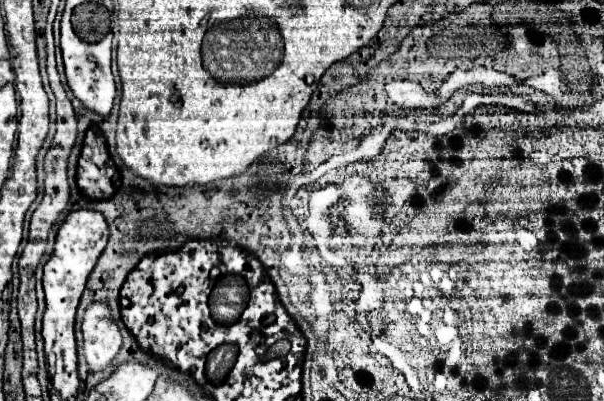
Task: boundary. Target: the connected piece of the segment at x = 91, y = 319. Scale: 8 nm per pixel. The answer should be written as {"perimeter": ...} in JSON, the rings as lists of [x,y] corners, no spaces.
{"perimeter":[[[89,304],[83,316],[83,338],[83,350],[91,370],[103,372],[121,348],[121,332],[107,304]]]}

